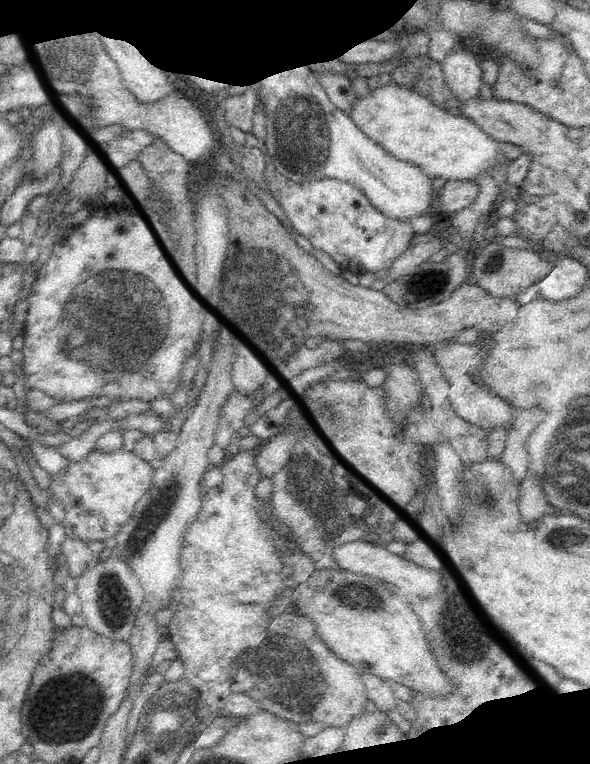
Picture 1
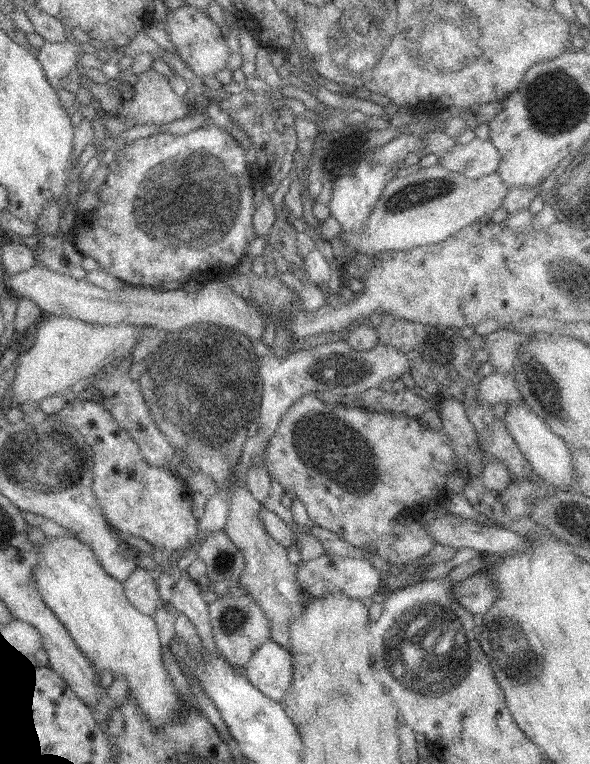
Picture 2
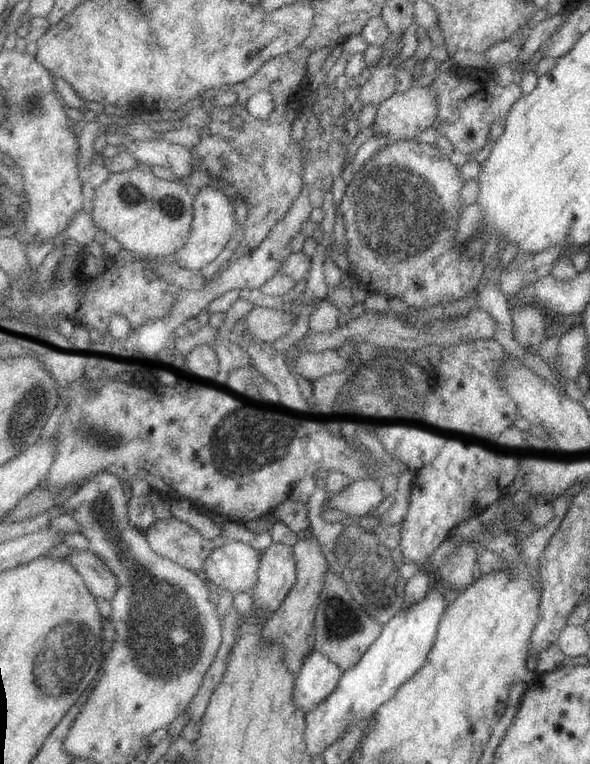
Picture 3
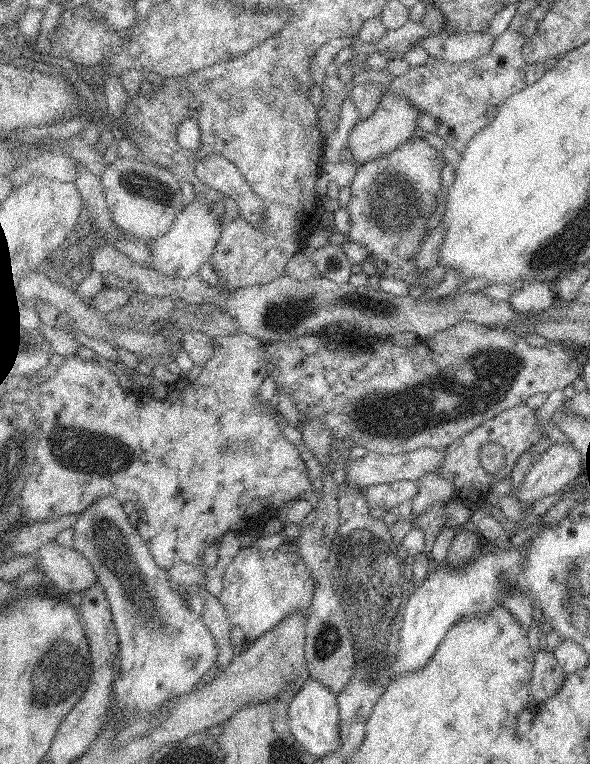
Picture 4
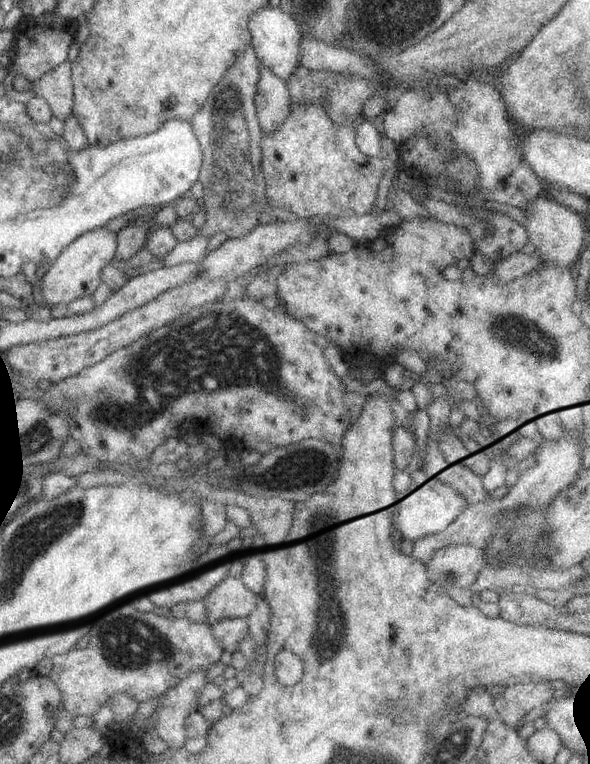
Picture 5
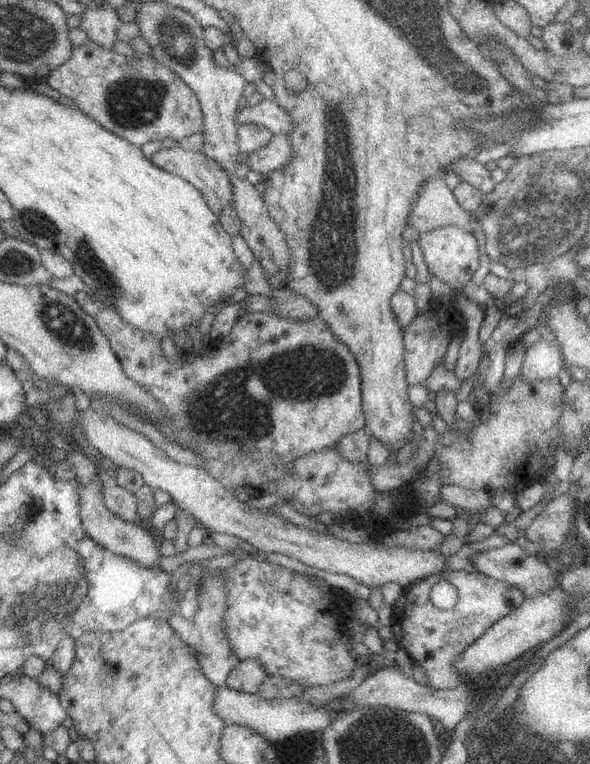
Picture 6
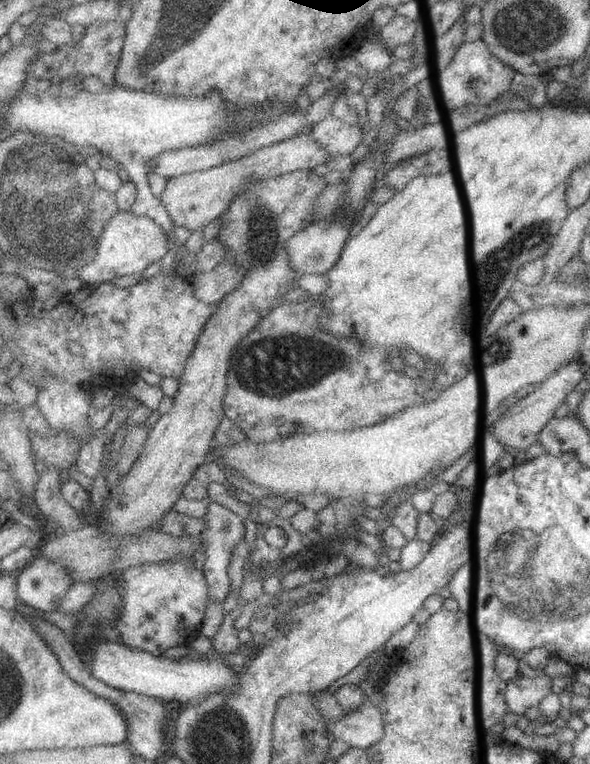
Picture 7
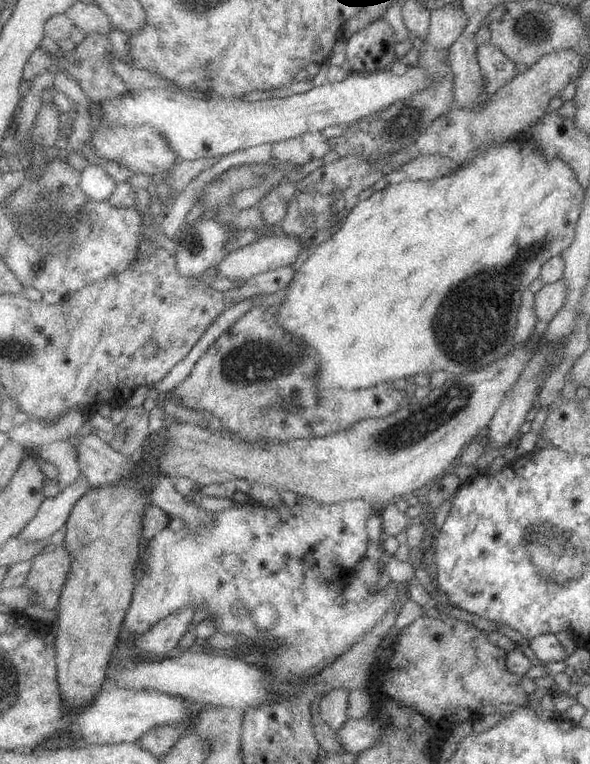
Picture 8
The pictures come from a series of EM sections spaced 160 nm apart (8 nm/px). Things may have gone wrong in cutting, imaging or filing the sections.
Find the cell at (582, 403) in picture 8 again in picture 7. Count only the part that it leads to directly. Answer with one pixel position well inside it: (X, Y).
(563, 437)

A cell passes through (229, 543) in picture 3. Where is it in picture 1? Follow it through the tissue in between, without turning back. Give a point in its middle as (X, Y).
(457, 362)

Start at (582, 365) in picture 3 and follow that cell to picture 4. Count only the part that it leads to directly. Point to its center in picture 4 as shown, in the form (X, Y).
(389, 398)

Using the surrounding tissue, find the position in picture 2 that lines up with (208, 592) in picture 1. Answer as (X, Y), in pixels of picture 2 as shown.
(468, 250)

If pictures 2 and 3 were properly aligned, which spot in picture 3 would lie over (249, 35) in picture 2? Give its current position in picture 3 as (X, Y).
(347, 37)

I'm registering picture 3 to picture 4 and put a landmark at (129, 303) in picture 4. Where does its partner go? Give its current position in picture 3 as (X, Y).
(127, 304)

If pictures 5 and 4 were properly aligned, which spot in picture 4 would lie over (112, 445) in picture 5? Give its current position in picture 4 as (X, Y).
(481, 333)

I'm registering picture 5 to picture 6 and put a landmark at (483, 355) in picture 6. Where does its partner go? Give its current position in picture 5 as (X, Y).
(492, 420)

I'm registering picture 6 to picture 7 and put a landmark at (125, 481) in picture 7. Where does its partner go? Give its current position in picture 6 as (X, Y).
(461, 491)

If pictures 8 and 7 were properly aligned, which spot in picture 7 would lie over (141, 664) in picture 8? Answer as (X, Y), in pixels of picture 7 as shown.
(147, 666)

